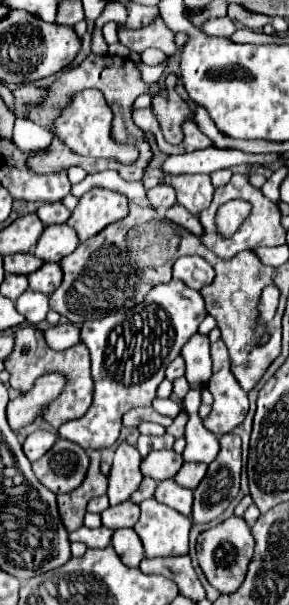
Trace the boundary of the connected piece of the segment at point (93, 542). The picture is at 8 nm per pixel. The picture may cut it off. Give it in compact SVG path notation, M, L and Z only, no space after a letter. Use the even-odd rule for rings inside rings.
M83 526L83 528L75 530L75 532L71 532L69 540L71 542L85 542L89 548L107 548L111 544L111 536L113 536L111 528L101 526L101 528L91 530L91 528Z

